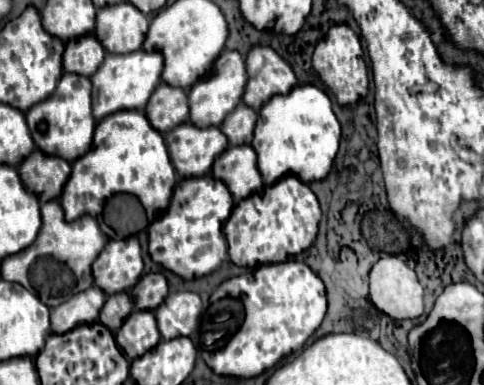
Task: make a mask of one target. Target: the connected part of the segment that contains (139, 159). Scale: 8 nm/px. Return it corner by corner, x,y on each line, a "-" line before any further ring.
119,111
103,117
95,127
92,144
93,149
73,163
71,177
63,189
61,205
65,221
75,221
81,215
101,215
105,201
115,193
139,197
149,219
157,211
168,209
175,187
175,169
163,135
151,127
141,111

